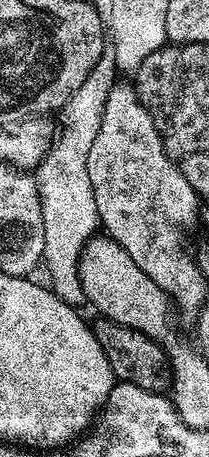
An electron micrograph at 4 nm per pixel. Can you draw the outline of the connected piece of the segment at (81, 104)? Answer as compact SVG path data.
M104 50L93 69L89 69L89 77L81 81L81 89L77 89L62 107L63 127L61 123L61 130L47 150L47 156L33 171L41 197L41 217L45 221L45 249L41 252L41 263L44 268L47 266L51 290L61 297L61 301L76 309L88 302L79 276L79 258L87 240L100 226L97 201L93 201L93 185L89 181L89 149L93 149L97 129L101 129L105 97L109 97L116 82L115 75L115 52Z

